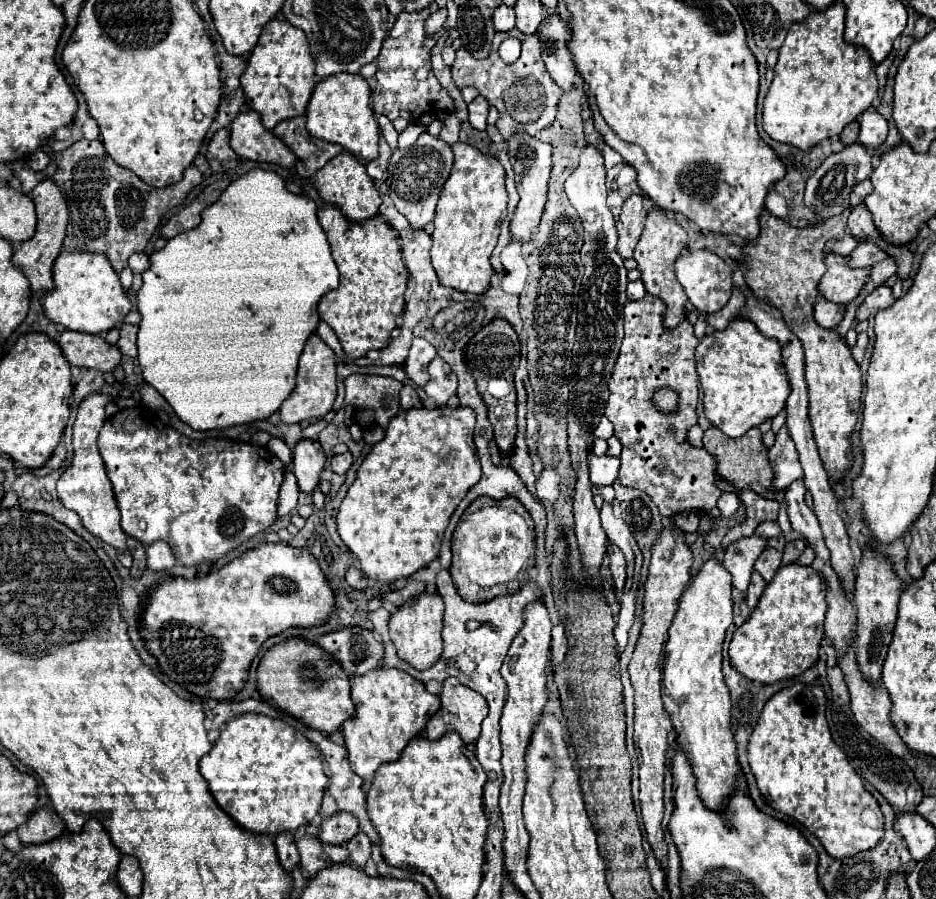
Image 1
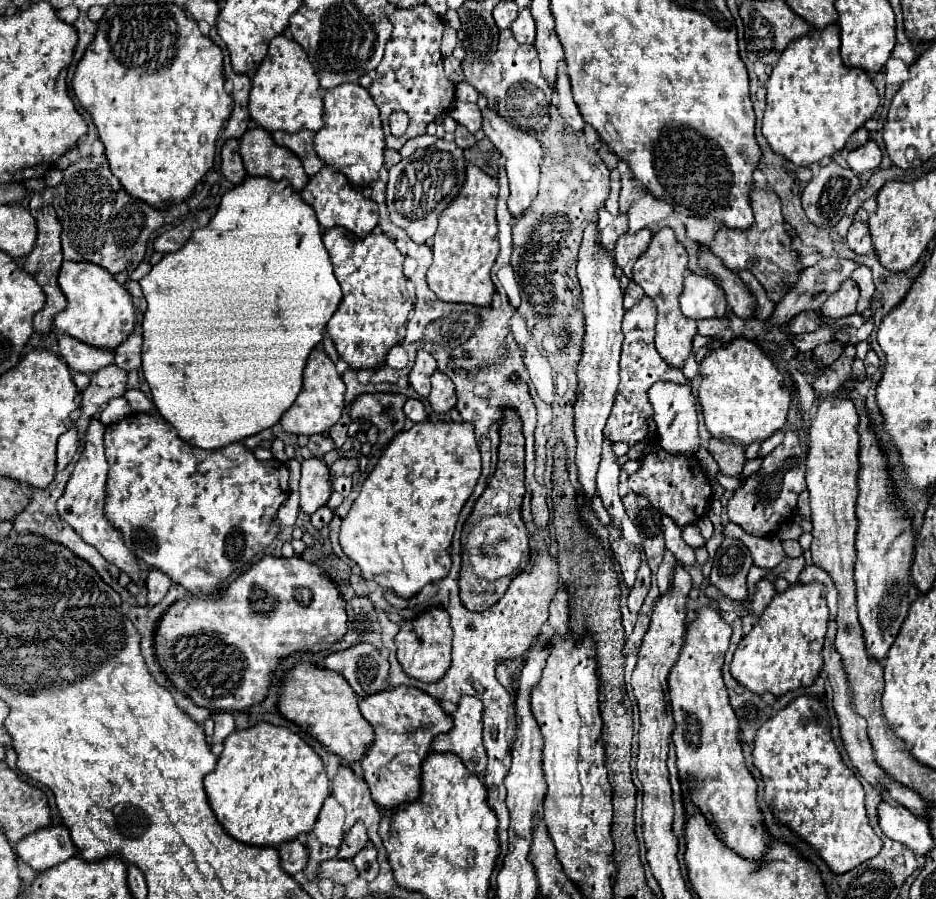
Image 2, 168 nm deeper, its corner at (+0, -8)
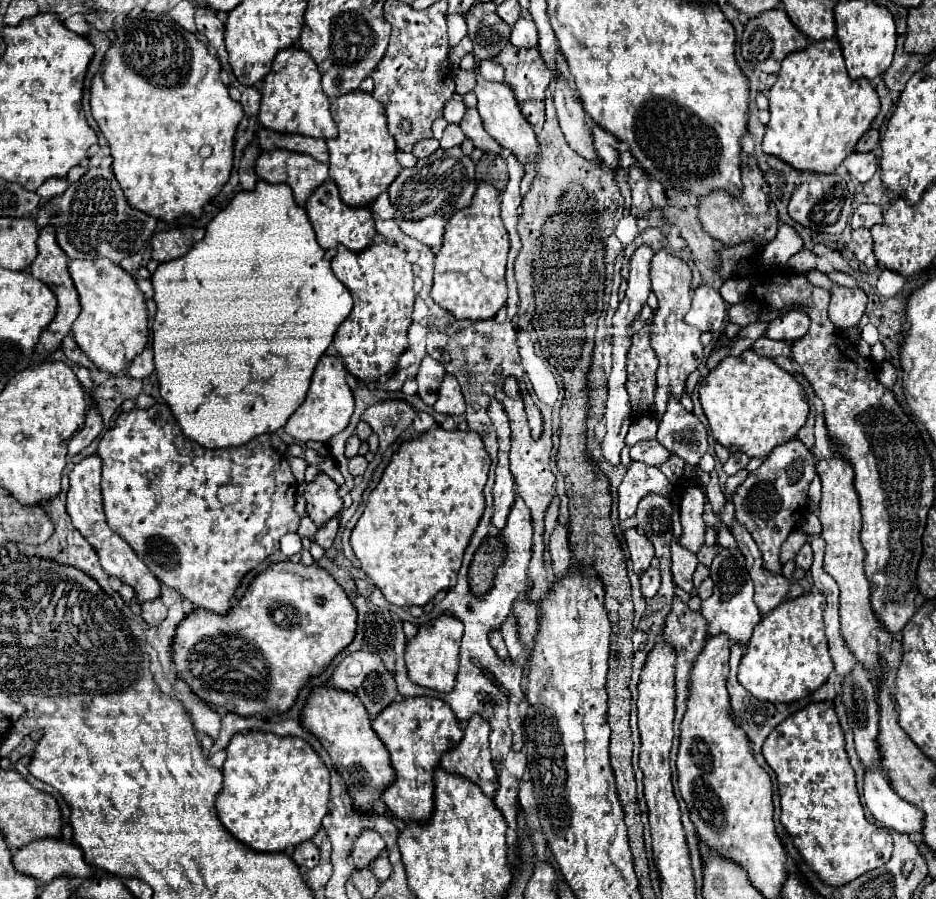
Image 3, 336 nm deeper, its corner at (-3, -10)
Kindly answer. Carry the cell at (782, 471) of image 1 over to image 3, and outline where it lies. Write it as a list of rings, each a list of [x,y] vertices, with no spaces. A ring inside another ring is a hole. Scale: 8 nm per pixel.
[[[792,439],[778,445],[764,463],[746,477],[736,489],[732,501],[736,507],[736,519],[752,531],[752,537],[762,553],[762,567],[770,573],[782,573],[780,545],[800,525],[808,503],[808,485],[816,477],[814,455],[804,447],[800,439]]]

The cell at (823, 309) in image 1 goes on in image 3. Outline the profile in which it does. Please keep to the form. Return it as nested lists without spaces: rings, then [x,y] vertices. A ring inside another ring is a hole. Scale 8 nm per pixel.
[[[790,311],[782,317],[776,317],[766,327],[766,337],[776,341],[796,341],[810,327],[810,319],[804,311]]]

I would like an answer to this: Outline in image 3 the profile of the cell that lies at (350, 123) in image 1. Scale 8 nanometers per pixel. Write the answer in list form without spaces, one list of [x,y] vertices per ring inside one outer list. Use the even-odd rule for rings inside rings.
[[[360,89],[340,95],[332,99],[332,117],[338,123],[338,139],[330,139],[330,179],[336,183],[342,201],[350,207],[368,207],[376,201],[376,197],[388,191],[390,183],[400,175],[402,165],[396,159],[396,143],[394,137],[386,129],[384,107],[374,101],[370,93]]]

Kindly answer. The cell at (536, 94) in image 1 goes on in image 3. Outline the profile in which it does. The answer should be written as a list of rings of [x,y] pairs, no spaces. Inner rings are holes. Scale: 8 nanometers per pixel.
[[[506,45],[494,61],[504,65],[504,81],[514,89],[522,113],[528,115],[530,125],[538,133],[544,125],[544,91],[552,81],[552,73],[542,63],[540,53],[536,49]]]

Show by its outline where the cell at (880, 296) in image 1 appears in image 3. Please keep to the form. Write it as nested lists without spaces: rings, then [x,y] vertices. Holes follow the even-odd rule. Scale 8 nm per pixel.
[[[760,337],[754,341],[752,349],[762,357],[778,357],[778,355],[788,355],[790,345],[792,345],[790,341],[772,341],[768,337]]]

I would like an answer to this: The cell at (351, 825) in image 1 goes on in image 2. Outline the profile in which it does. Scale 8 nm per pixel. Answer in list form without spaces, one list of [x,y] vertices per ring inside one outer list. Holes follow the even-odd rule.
[[[357,821],[357,823],[345,833],[345,837],[343,837],[341,845],[339,845],[337,857],[339,857],[339,859],[353,859],[353,855],[355,855],[357,851],[361,851],[367,843],[369,843],[369,837],[367,837],[367,833],[365,833],[365,825],[363,825],[363,821]]]

